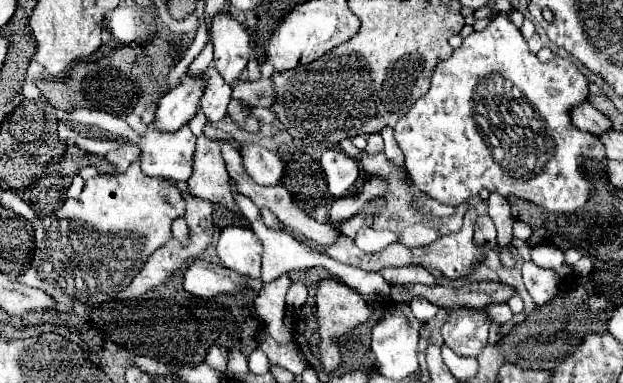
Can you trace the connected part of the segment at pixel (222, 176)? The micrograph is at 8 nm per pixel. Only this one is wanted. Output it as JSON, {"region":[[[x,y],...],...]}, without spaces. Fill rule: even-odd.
{"region":[[[205,136],[197,138],[197,150],[193,160],[193,174],[187,180],[189,192],[197,198],[225,204],[235,214],[241,214],[229,192],[229,174],[225,170],[221,150]]]}

